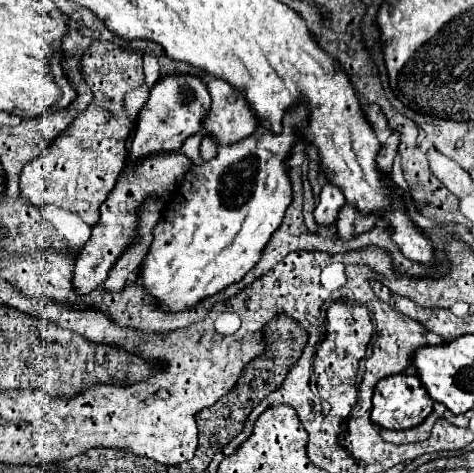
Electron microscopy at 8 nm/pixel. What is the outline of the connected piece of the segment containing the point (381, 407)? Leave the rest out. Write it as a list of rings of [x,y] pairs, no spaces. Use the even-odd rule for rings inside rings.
[[[406,374],[388,376],[380,380],[374,388],[370,418],[374,424],[388,430],[408,430],[422,424],[422,420],[432,412],[432,404],[434,400],[428,398],[426,390],[422,388],[422,382],[418,382],[416,376],[406,376]]]

